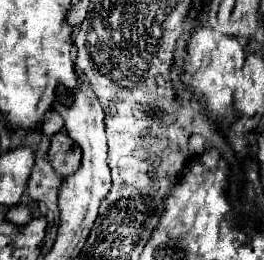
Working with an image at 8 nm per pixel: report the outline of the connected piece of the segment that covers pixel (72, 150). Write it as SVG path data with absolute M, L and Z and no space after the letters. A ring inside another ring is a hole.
M59 130L57 134L53 134L51 148L49 148L49 164L59 176L63 178L71 176L79 168L81 158L83 158L83 152L79 144L71 140L67 130Z

